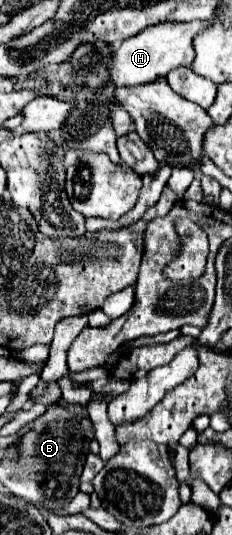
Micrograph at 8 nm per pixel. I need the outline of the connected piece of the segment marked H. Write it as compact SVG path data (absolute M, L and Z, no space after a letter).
M196 20L196 22L164 22L152 28L144 28L144 32L124 40L120 48L112 54L112 80L118 86L136 86L156 80L158 76L166 76L170 70L178 66L190 66L194 58L192 36L200 32L200 28L208 28L212 20Z

